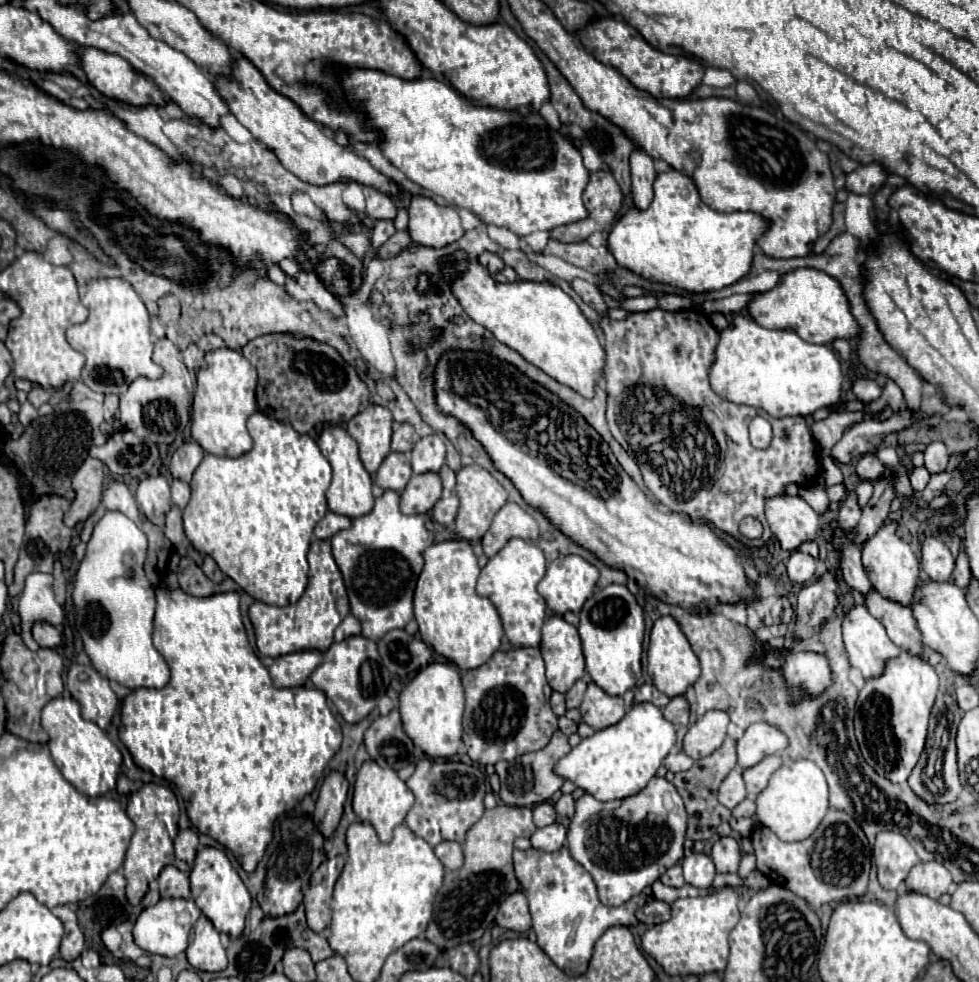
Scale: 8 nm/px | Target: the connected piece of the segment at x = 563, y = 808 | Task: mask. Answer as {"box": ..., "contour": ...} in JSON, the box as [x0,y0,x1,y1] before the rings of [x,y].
{"box":[556,795,574,819],"contour":[[[562,795],[562,797],[556,801],[556,813],[558,813],[560,817],[572,819],[572,815],[574,815],[574,799],[572,799],[572,795]]]}

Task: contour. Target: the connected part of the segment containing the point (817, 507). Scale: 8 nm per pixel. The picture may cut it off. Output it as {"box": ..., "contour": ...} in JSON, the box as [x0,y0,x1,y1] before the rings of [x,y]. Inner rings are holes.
{"box":[798,487,828,513],"contour":[[[800,487],[798,495],[816,511],[816,513],[824,513],[828,509],[828,497],[824,493],[824,489],[814,489],[814,487]]]}

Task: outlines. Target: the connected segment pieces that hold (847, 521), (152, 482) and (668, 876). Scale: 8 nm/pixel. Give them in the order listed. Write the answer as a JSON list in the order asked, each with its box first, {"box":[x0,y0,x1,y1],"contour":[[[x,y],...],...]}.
[{"box":[838,491,862,537],"contour":[[[850,491],[846,495],[846,499],[842,501],[840,505],[840,511],[838,511],[838,525],[852,537],[856,533],[856,525],[860,521],[860,515],[862,515],[862,507],[858,503],[858,497],[854,491]]]},{"box":[136,475,172,527],"contour":[[[162,475],[142,479],[138,489],[136,489],[136,503],[138,503],[138,509],[154,525],[164,527],[164,517],[172,505],[168,481]]]},{"box":[660,863,686,887],"contour":[[[676,863],[674,867],[670,867],[662,877],[660,877],[660,881],[664,883],[664,885],[668,885],[668,887],[684,887],[686,885],[686,881],[684,881],[684,877],[682,877],[682,865],[680,863]]]}]

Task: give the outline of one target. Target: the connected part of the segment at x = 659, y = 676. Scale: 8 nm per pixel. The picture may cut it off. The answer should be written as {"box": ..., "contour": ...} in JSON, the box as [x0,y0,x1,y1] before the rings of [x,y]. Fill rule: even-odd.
{"box":[648,617,700,697],"contour":[[[660,617],[650,633],[650,647],[648,647],[648,675],[652,677],[652,683],[658,691],[662,691],[668,697],[684,695],[690,685],[694,685],[700,677],[700,663],[694,651],[690,649],[688,639],[684,639],[684,633],[680,631],[678,623],[668,617]]]}

